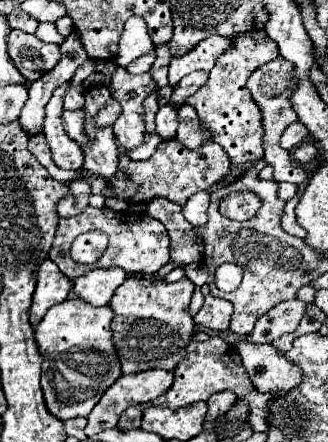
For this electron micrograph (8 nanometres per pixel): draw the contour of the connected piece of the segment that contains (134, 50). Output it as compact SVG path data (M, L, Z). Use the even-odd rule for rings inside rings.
M132 16L124 25L119 42L118 63L128 65L136 57L150 53L154 49L154 41L150 37L146 23L142 17Z

